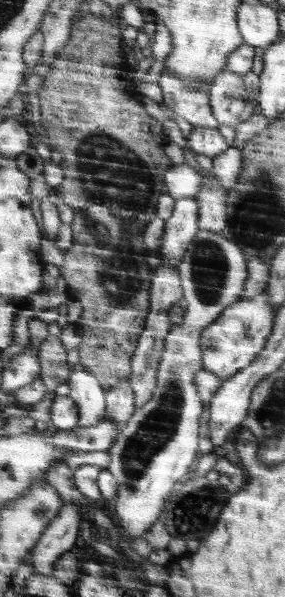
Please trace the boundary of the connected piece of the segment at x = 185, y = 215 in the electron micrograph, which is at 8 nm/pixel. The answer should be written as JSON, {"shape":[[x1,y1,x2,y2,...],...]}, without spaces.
{"shape":[[182,197,175,201,172,215,164,224,162,244,158,249,161,263,176,267,187,253,187,247,199,233,199,202,196,197]]}

